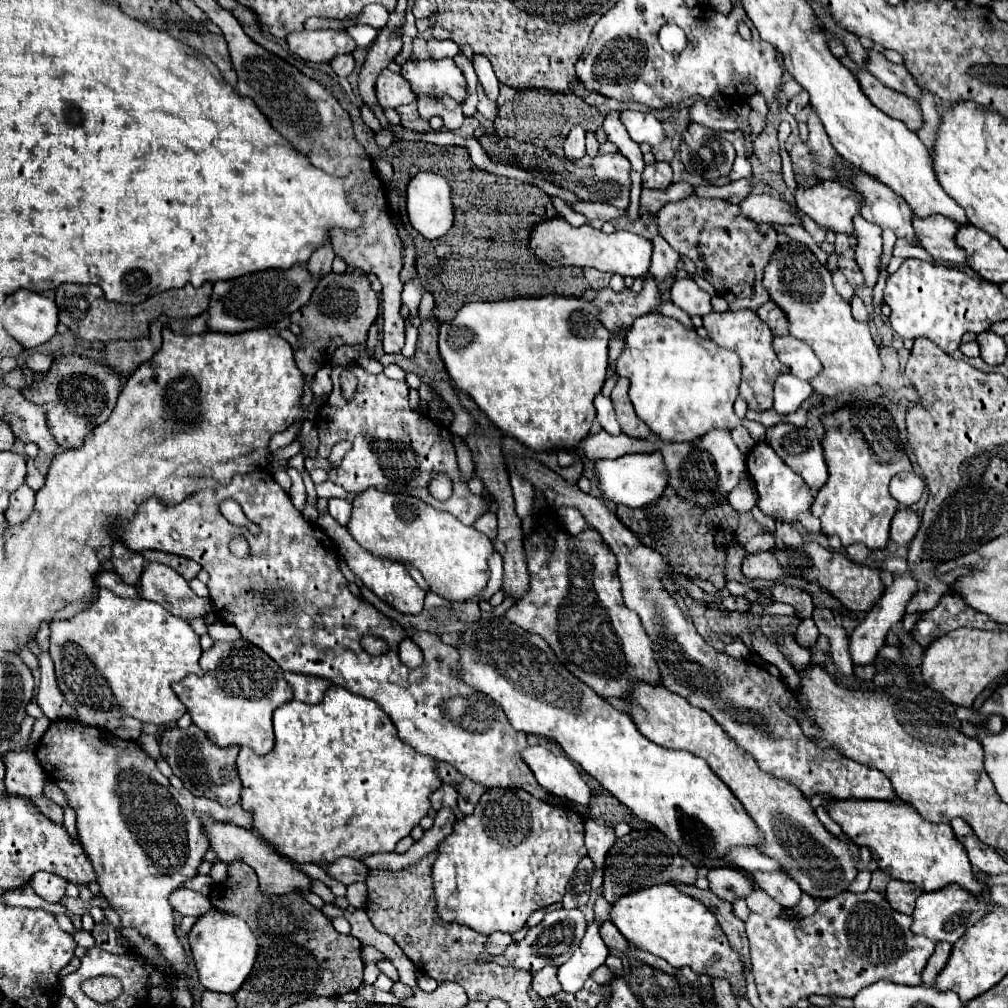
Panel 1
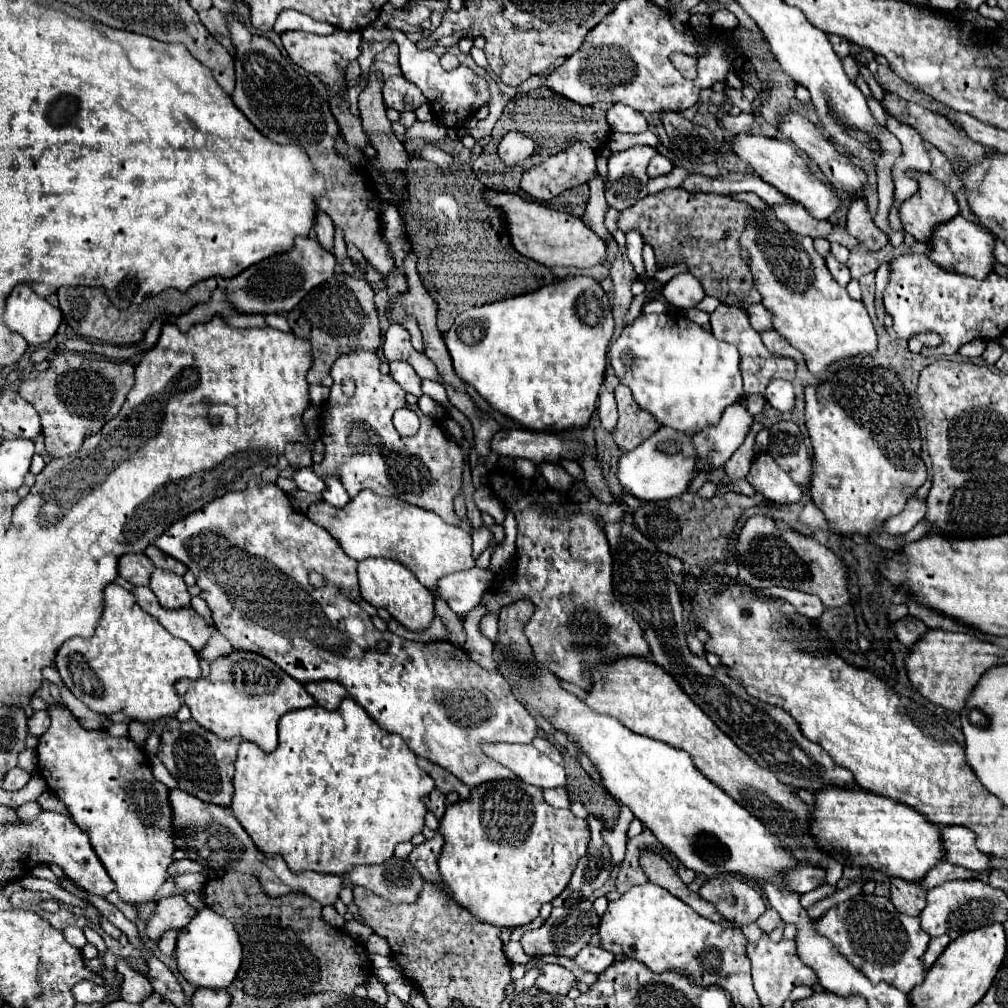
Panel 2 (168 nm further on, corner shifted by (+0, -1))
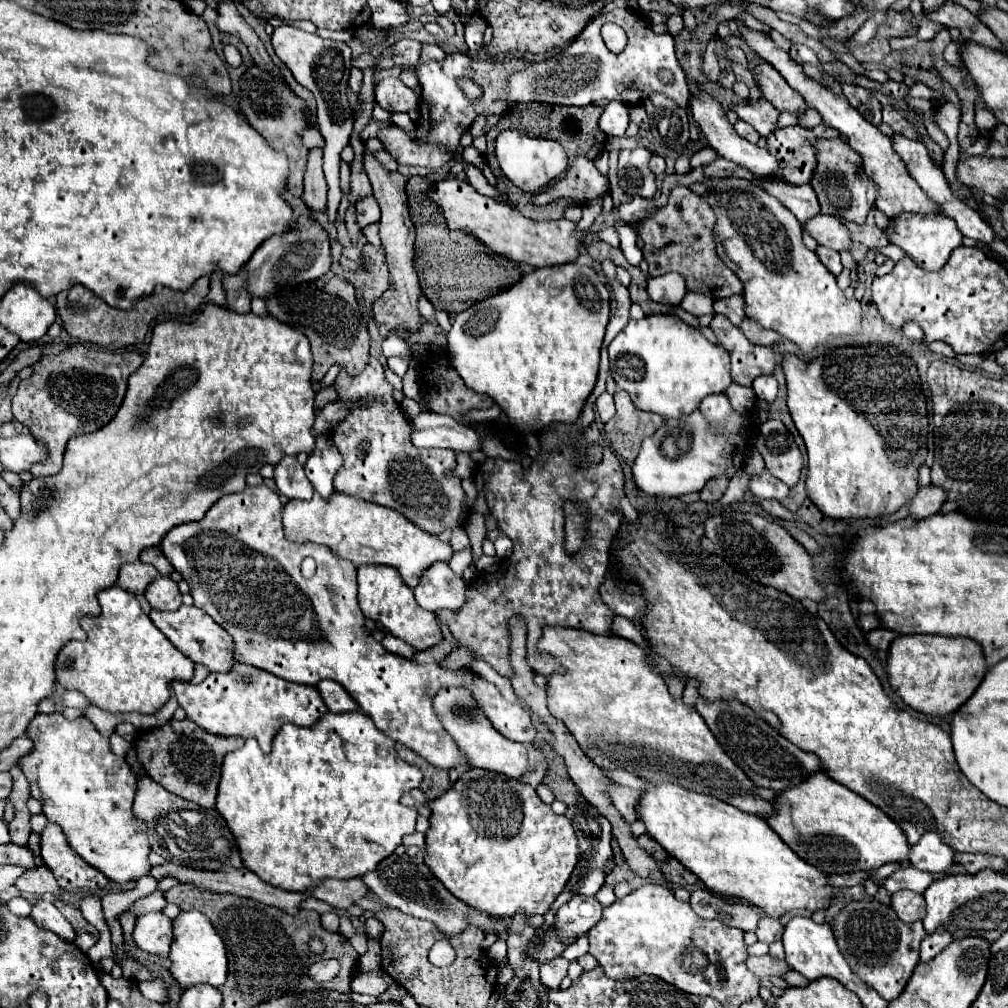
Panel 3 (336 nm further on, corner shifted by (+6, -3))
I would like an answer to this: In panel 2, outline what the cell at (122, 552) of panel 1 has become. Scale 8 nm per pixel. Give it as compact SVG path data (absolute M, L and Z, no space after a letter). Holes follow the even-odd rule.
M125 553L119 559L119 575L131 585L149 585L155 565L143 553Z

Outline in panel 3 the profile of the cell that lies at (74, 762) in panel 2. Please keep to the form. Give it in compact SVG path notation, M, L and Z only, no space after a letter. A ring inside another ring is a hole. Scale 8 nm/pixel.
M37 713L27 727L27 735L33 739L33 749L19 761L19 767L29 779L31 795L43 803L43 815L63 829L69 847L89 865L99 869L107 879L121 885L149 873L147 855L151 853L151 847L147 843L145 825L131 811L137 779L127 761L113 755L109 739L103 737L87 717L69 721L63 713Z

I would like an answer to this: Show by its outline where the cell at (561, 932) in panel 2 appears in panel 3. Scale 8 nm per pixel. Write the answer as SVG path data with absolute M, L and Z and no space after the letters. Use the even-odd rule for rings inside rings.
M573 897L557 911L557 937L571 939L585 935L601 919L601 903L595 897Z

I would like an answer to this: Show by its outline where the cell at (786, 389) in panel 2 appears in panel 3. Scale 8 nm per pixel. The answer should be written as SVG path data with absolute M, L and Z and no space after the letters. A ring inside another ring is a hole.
M761 375L753 381L753 391L757 393L757 399L773 403L777 397L777 379L773 375Z

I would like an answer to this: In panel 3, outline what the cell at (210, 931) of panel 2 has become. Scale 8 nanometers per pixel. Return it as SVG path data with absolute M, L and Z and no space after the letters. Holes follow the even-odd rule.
M185 911L173 919L173 941L171 941L171 977L183 987L189 989L199 983L209 983L221 987L227 977L227 953L221 937L213 929L211 921L201 911Z

